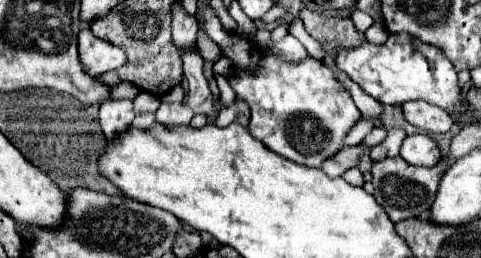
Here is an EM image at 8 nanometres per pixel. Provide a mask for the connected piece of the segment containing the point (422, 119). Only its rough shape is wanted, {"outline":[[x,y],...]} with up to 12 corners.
{"outline":[[421,100],[405,102],[403,116],[427,132],[447,132],[453,118]]}

